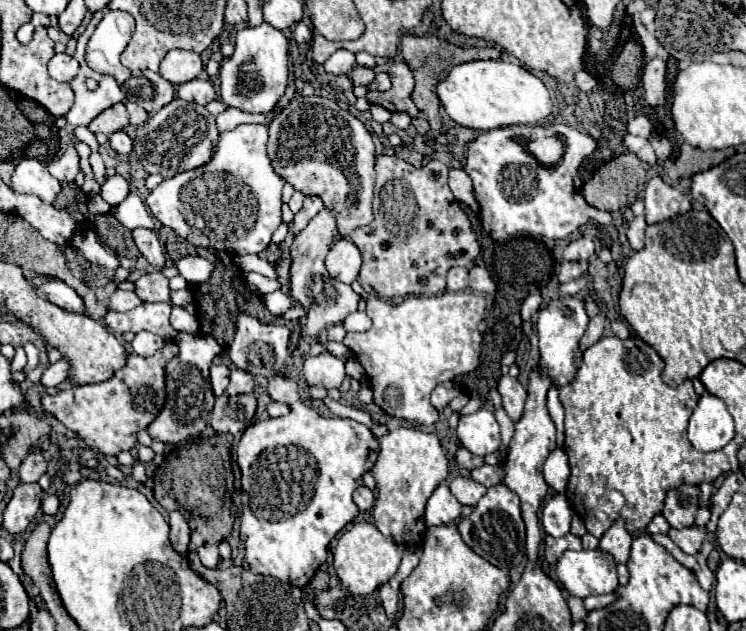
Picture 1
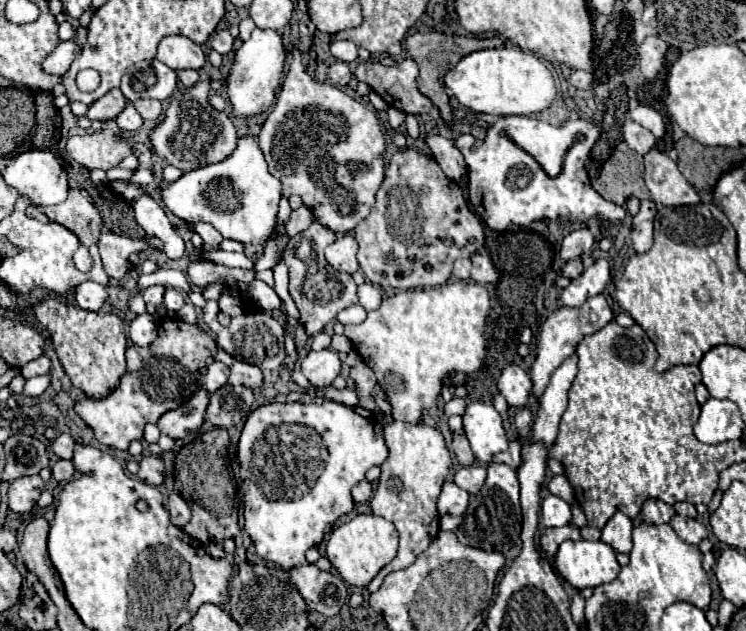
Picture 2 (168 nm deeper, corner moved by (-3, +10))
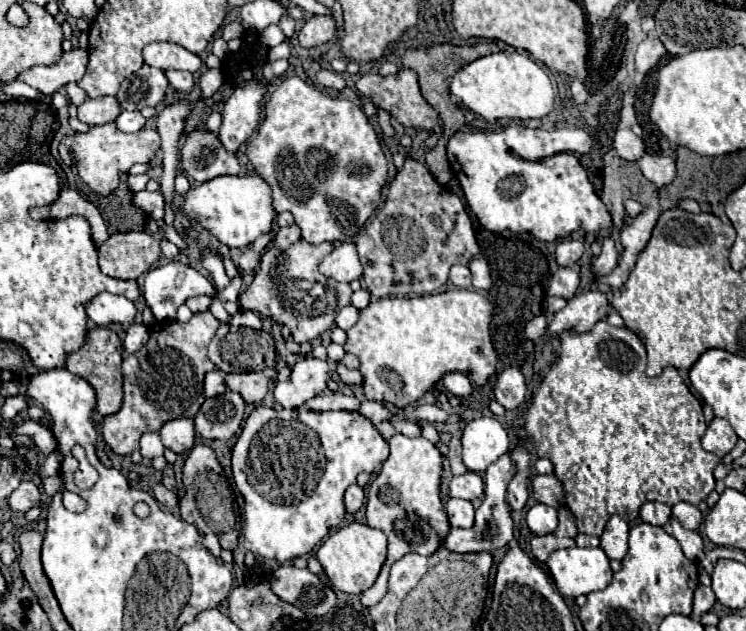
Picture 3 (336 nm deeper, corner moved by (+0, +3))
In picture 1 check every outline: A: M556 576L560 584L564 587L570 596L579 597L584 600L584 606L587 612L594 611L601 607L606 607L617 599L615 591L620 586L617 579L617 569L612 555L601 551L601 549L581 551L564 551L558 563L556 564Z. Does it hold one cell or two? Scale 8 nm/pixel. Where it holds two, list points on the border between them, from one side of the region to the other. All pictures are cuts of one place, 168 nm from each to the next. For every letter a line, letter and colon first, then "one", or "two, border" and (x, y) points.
A: two, border (613, 593), (591, 594), (583, 599)

